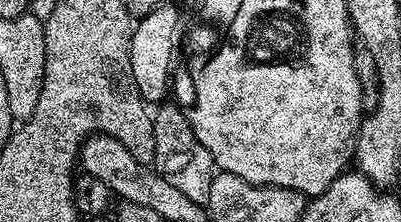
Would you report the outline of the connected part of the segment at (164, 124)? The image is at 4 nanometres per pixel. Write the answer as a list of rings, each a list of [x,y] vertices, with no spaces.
[[[160,103],[154,109],[151,125],[155,139],[153,157],[155,171],[159,172],[170,185],[177,187],[181,194],[185,194],[185,198],[193,198],[193,202],[197,202],[201,206],[206,205],[211,179],[215,177],[217,169],[209,150],[205,150],[205,146],[201,146],[197,134],[193,134],[193,126],[189,126],[186,112],[179,107],[178,103]]]

